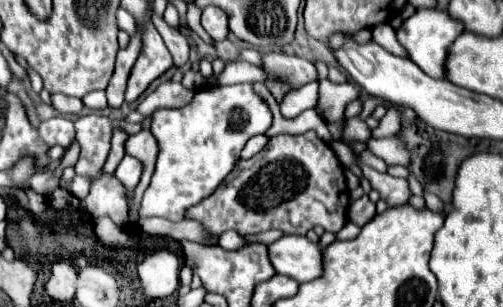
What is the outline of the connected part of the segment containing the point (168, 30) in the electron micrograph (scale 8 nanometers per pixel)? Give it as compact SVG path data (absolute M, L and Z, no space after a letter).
M153 16L153 24L159 28L159 34L163 36L171 56L173 56L173 64L177 68L181 68L183 64L187 64L189 60L189 44L185 40L185 36L177 30L177 28L171 28L163 18L159 16Z

